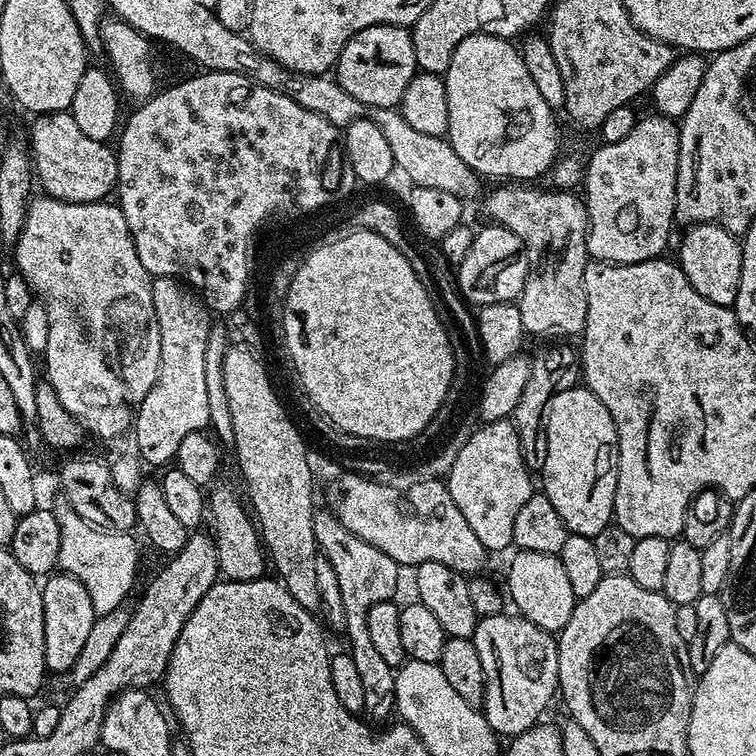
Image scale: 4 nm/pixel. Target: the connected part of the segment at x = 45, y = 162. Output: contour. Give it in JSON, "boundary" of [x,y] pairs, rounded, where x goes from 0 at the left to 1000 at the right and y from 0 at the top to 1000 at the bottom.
{"boundary":[[[94,147],[60,148],[49,152],[42,164],[40,205],[46,237],[60,255],[82,267],[131,270],[152,255],[156,235],[153,202],[136,185],[108,177]]]}

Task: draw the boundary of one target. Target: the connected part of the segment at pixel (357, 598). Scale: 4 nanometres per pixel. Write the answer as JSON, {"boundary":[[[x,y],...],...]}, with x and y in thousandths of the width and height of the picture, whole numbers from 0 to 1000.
{"boundary":[[[438,675],[417,677],[415,712],[422,734],[430,735],[437,749],[442,749],[442,759],[447,765],[447,782],[452,784],[452,802],[458,806],[454,840],[460,841],[458,861],[468,870],[479,902],[480,946],[492,955],[517,954],[517,947],[524,942],[525,885],[511,881],[511,876],[500,866],[484,829],[484,812],[489,812],[489,802],[500,802],[500,796],[511,796],[525,787],[522,783],[529,772],[530,747],[524,746],[516,733],[505,733],[500,722],[479,717],[474,706],[463,706],[463,701],[447,690],[444,679]]]}

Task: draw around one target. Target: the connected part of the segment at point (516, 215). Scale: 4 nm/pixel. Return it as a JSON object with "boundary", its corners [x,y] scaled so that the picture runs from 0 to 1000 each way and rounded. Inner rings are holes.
{"boundary":[[[667,246],[651,254],[640,275],[655,295],[673,302],[690,315],[698,332],[698,366],[688,385],[690,431],[700,446],[766,446],[775,431],[775,384],[772,358],[778,337],[778,278],[774,266],[762,259],[720,259],[709,246]]]}

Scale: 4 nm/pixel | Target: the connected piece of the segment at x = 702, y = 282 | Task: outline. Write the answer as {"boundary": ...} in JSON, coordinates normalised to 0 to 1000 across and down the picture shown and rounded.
{"boundary":[[[918,296],[899,317],[899,356],[907,362],[913,378],[950,405],[968,407],[976,394],[976,373],[981,373],[980,319],[948,296]]]}

